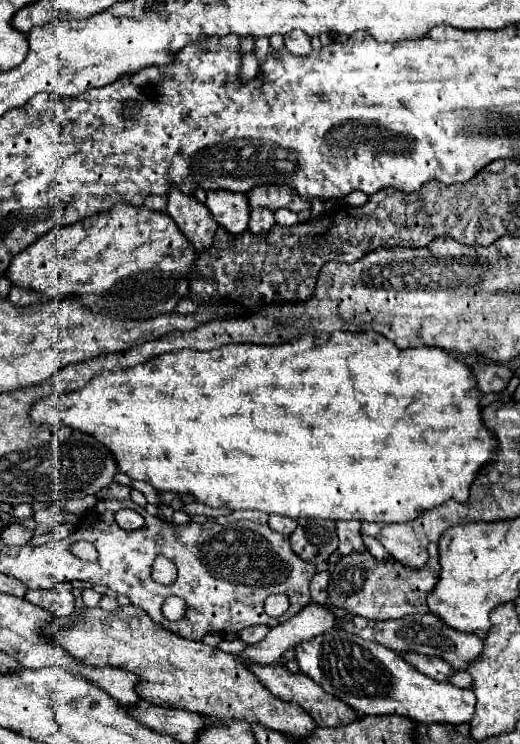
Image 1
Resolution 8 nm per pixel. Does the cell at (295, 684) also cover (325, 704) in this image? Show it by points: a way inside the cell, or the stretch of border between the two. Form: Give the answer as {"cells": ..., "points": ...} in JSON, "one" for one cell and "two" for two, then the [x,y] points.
{"cells":"one","points":[[325,700]]}

